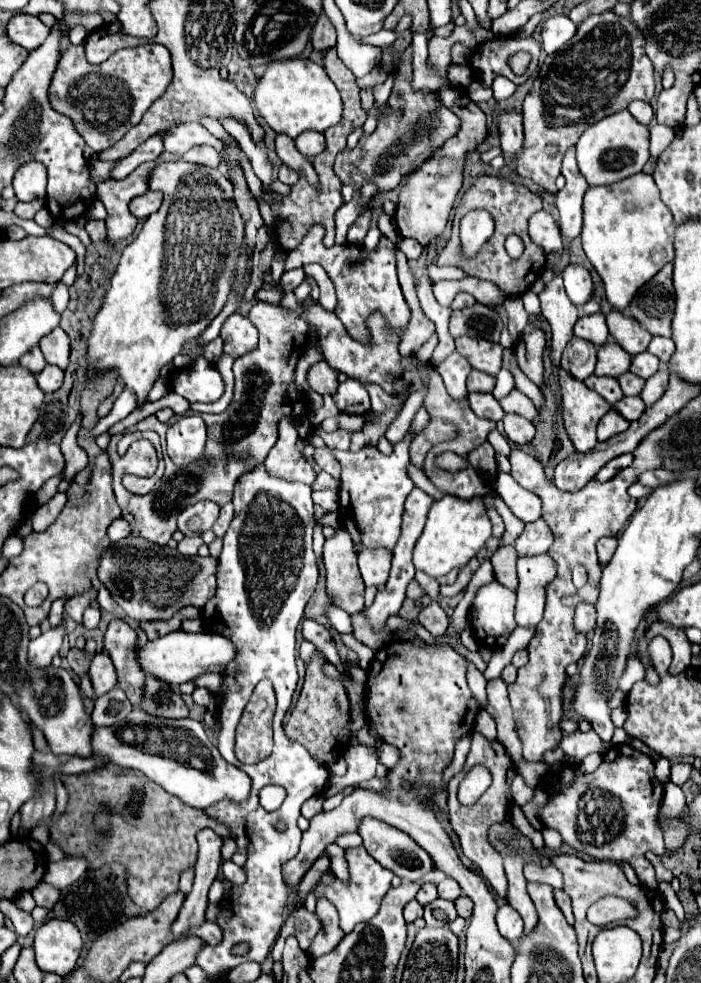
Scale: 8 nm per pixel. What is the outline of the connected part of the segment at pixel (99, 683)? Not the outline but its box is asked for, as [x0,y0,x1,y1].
[89,653,117,697]

